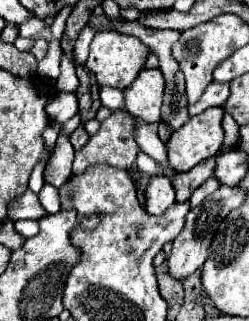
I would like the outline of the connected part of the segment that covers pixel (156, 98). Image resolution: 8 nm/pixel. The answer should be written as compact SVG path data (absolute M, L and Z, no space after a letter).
M142 70L138 78L124 90L126 112L134 118L140 118L148 124L160 120L160 106L164 96L164 78L162 72Z

